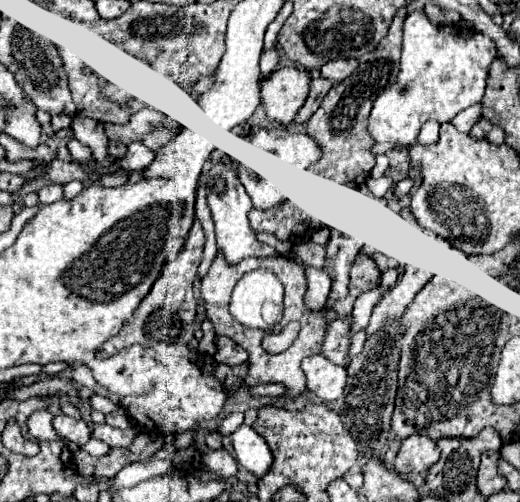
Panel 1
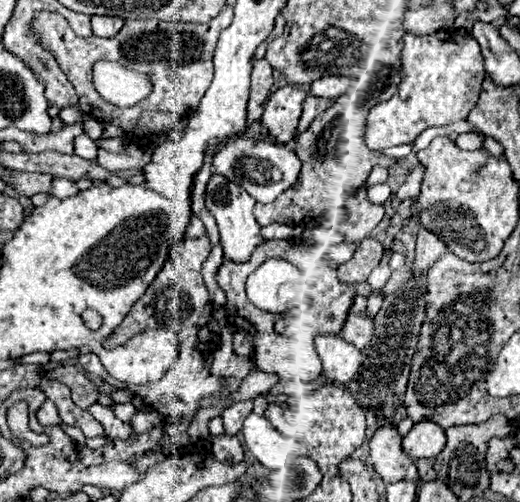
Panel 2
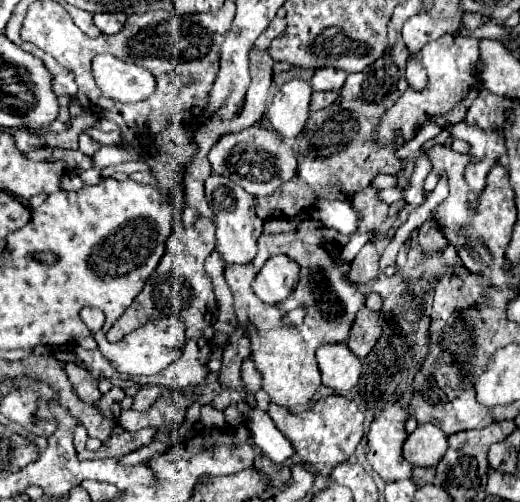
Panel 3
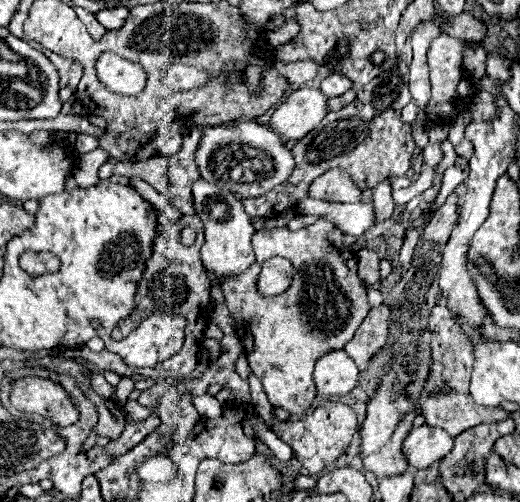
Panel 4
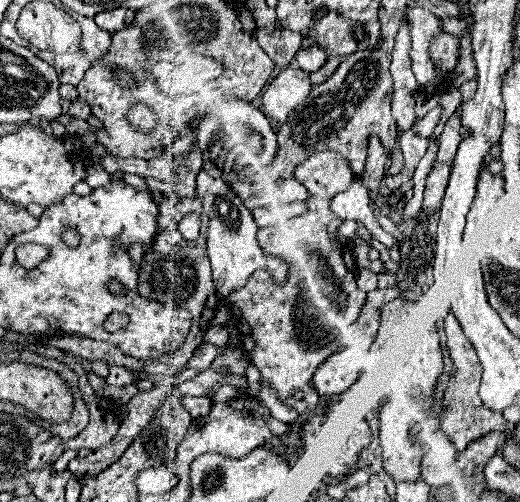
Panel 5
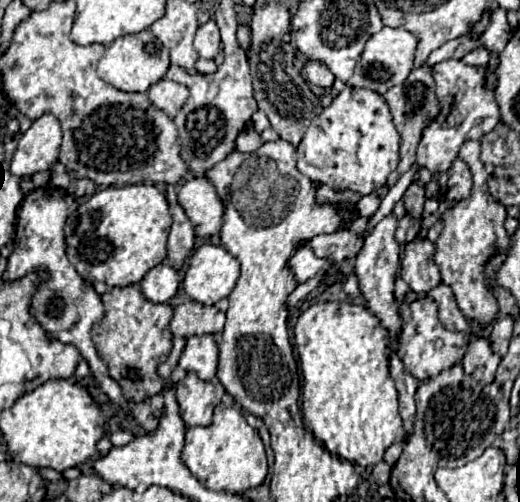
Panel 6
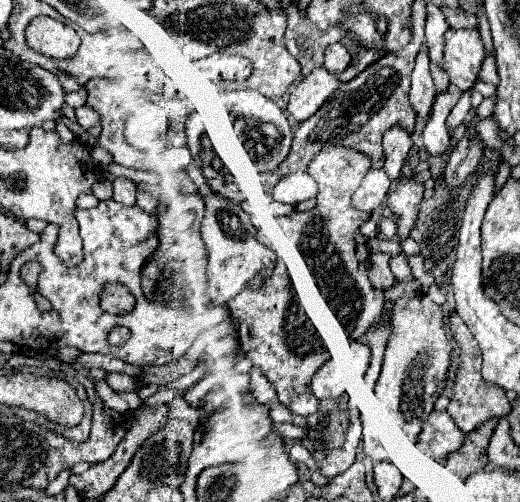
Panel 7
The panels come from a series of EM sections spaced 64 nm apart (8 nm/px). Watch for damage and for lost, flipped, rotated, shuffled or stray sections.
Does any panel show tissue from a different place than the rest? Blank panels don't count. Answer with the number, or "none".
6

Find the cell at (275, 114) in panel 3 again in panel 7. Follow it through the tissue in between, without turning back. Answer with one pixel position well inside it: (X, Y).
(308, 97)

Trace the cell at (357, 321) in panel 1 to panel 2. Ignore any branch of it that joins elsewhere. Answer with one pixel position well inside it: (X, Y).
(378, 279)

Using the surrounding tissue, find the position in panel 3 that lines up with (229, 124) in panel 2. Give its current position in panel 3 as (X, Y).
(230, 120)

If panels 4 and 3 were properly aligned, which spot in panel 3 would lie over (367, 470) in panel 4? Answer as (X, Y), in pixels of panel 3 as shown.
(373, 467)

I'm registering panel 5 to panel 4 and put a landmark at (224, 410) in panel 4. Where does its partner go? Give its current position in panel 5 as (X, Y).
(220, 412)

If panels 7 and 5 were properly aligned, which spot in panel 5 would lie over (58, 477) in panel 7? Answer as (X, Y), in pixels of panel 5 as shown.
(57, 467)

